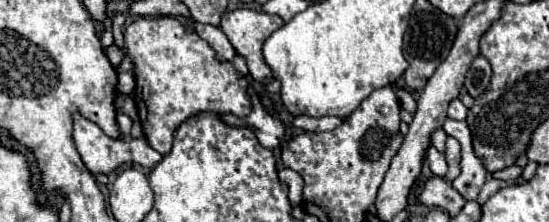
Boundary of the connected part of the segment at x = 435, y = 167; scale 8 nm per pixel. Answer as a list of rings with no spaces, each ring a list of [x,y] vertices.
[[[433,145],[427,149],[427,163],[429,163],[429,169],[433,175],[437,177],[443,177],[447,173],[447,161],[445,161],[445,155],[441,151],[437,151]]]

